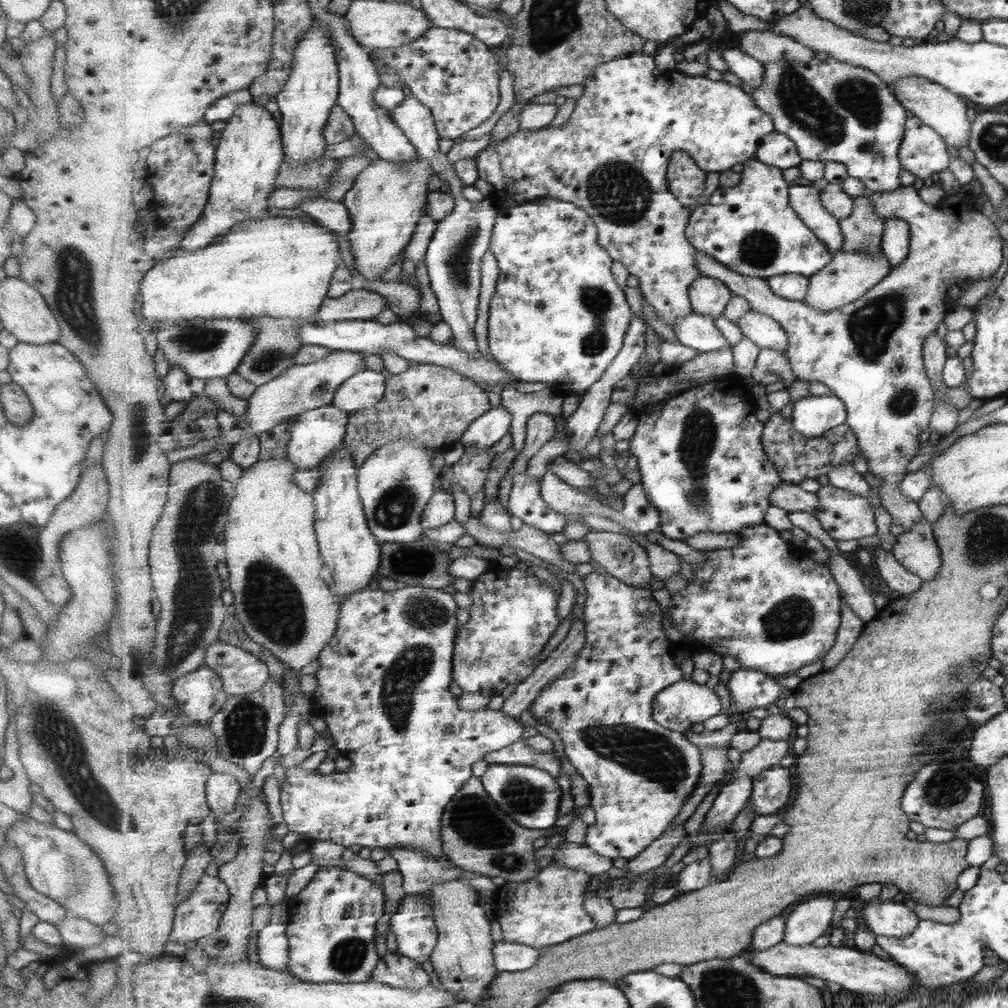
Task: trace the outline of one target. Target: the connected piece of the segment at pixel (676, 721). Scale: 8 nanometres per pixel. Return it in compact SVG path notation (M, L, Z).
M684 679L657 694L652 705L653 718L661 723L661 726L680 733L687 732L697 722L705 722L708 718L716 717L726 711L722 697L716 693L716 689Z

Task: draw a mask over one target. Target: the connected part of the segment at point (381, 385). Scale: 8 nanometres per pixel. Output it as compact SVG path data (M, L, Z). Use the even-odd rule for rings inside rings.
M363 368L337 390L332 404L348 413L371 408L383 400L387 385L380 371Z

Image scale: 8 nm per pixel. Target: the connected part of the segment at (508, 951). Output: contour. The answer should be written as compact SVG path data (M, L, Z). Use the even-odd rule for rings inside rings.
M513 942L497 943L493 949L500 972L523 972L533 968L542 955L541 949Z

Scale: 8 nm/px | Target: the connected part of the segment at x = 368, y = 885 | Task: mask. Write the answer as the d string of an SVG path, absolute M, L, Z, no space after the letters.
M321 867L305 890L288 903L291 913L291 922L287 929L290 974L315 984L371 981L373 971L382 959L375 948L375 932L378 922L386 913L385 896L385 891L383 893L378 884L355 872L338 867Z

